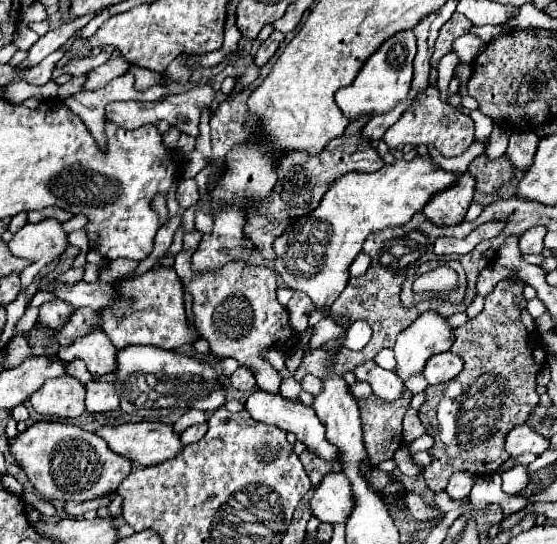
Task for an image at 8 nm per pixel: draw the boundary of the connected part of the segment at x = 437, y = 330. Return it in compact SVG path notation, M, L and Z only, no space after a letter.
M435 311L423 313L397 337L397 343L393 347L397 359L397 377L405 381L423 373L427 359L435 353L449 351L451 345L453 335L451 327L445 323L445 317L437 315Z

